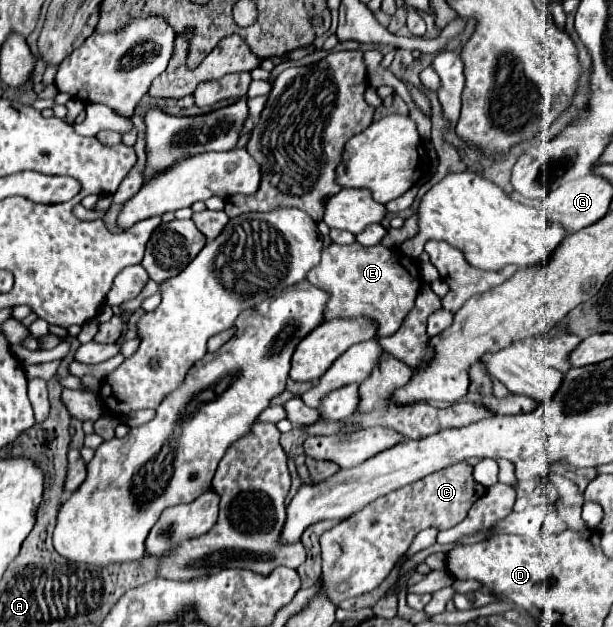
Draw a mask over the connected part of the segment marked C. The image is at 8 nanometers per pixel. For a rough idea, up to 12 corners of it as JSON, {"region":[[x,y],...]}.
{"region":[[469,462],[389,492],[321,536],[331,602],[377,588],[425,528],[487,490]]}

